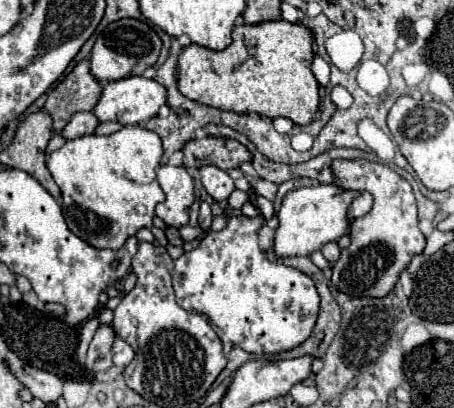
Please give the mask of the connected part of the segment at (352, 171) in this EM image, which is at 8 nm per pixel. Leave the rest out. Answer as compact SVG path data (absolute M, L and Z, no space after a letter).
M336 160L336 164L332 164L332 170L334 170L334 176L336 176L334 184L340 184L342 188L356 188L356 190L370 192L372 198L374 198L372 210L366 216L362 216L360 220L354 220L352 232L350 232L352 244L346 250L342 250L340 260L334 264L332 282L336 284L336 288L340 292L348 292L350 296L386 296L388 292L392 292L398 276L410 264L410 260L416 254L422 254L422 250L426 246L426 238L418 228L416 198L414 198L412 186L400 174L396 174L392 168L388 168L384 164L378 164L378 162Z

